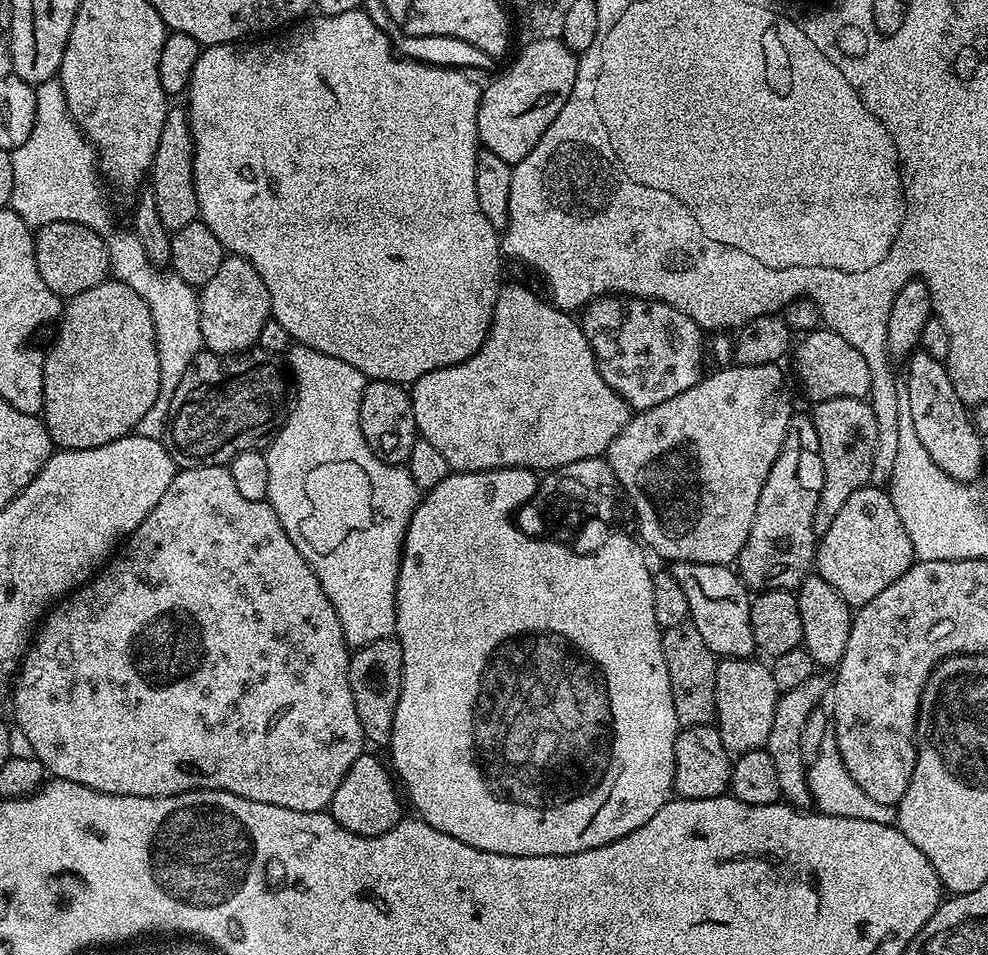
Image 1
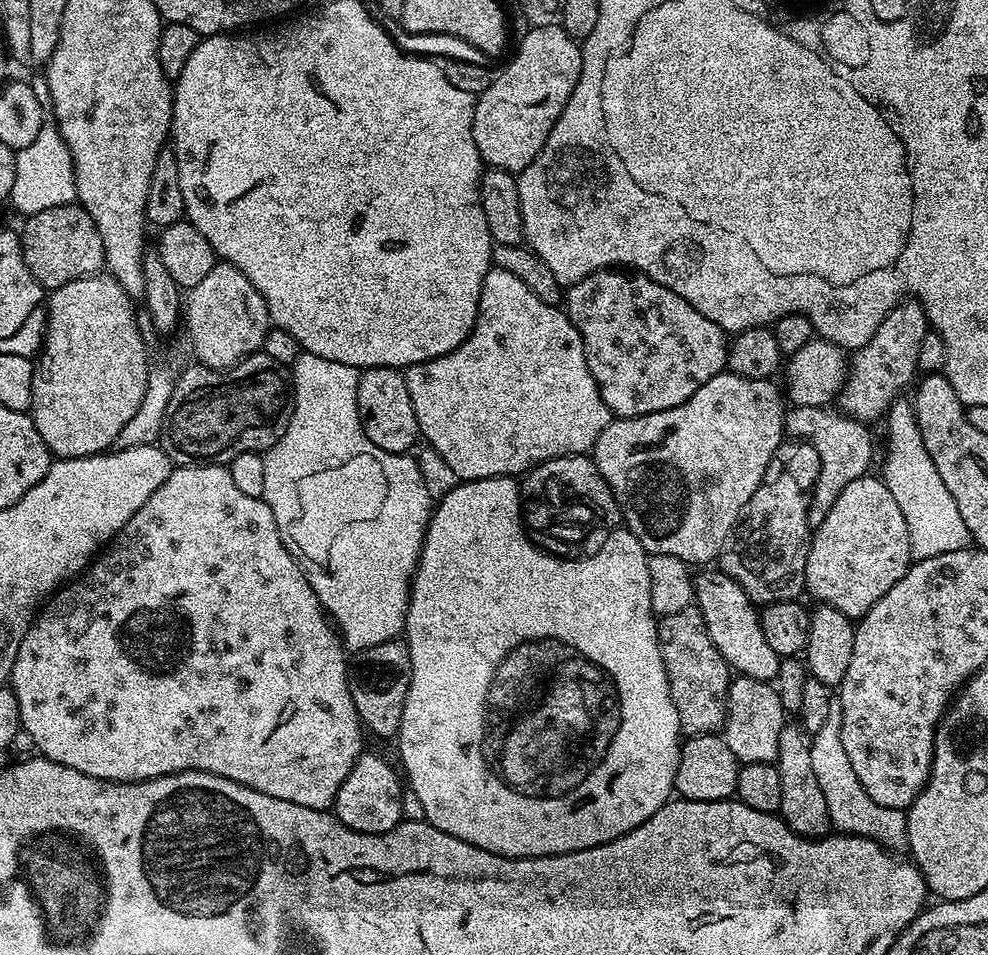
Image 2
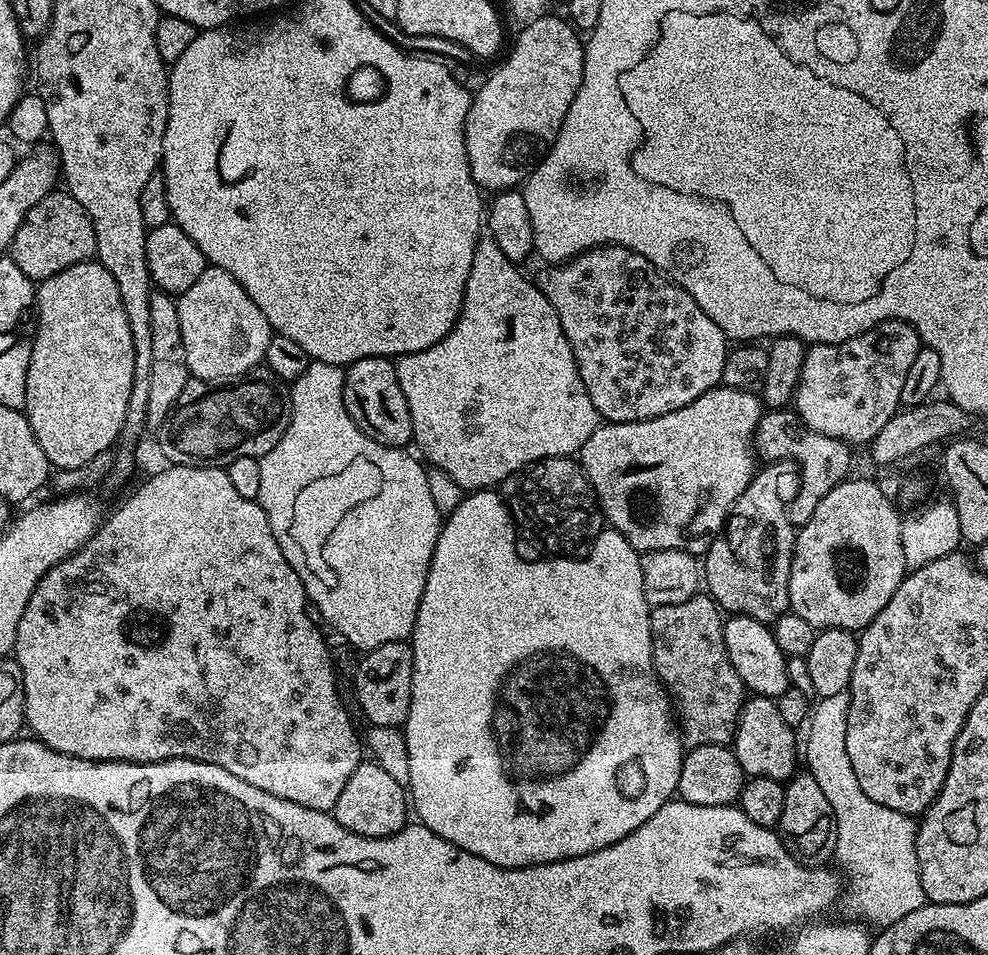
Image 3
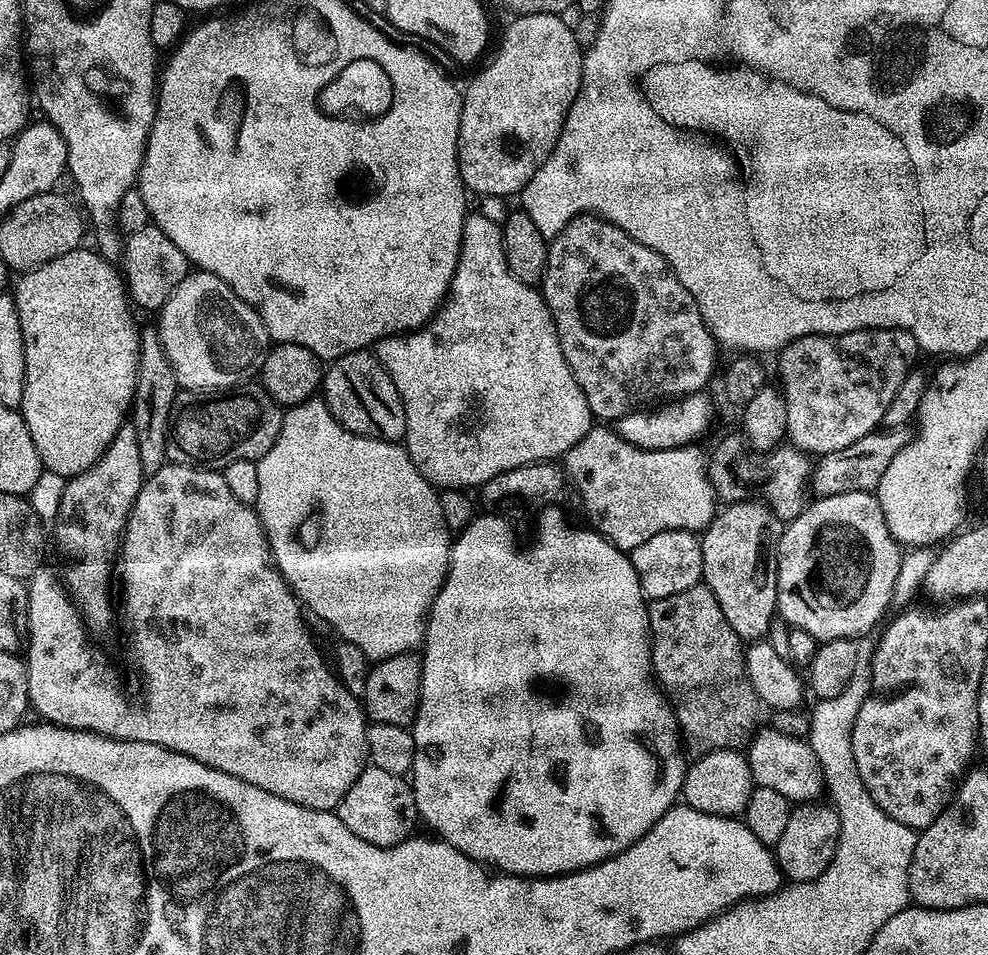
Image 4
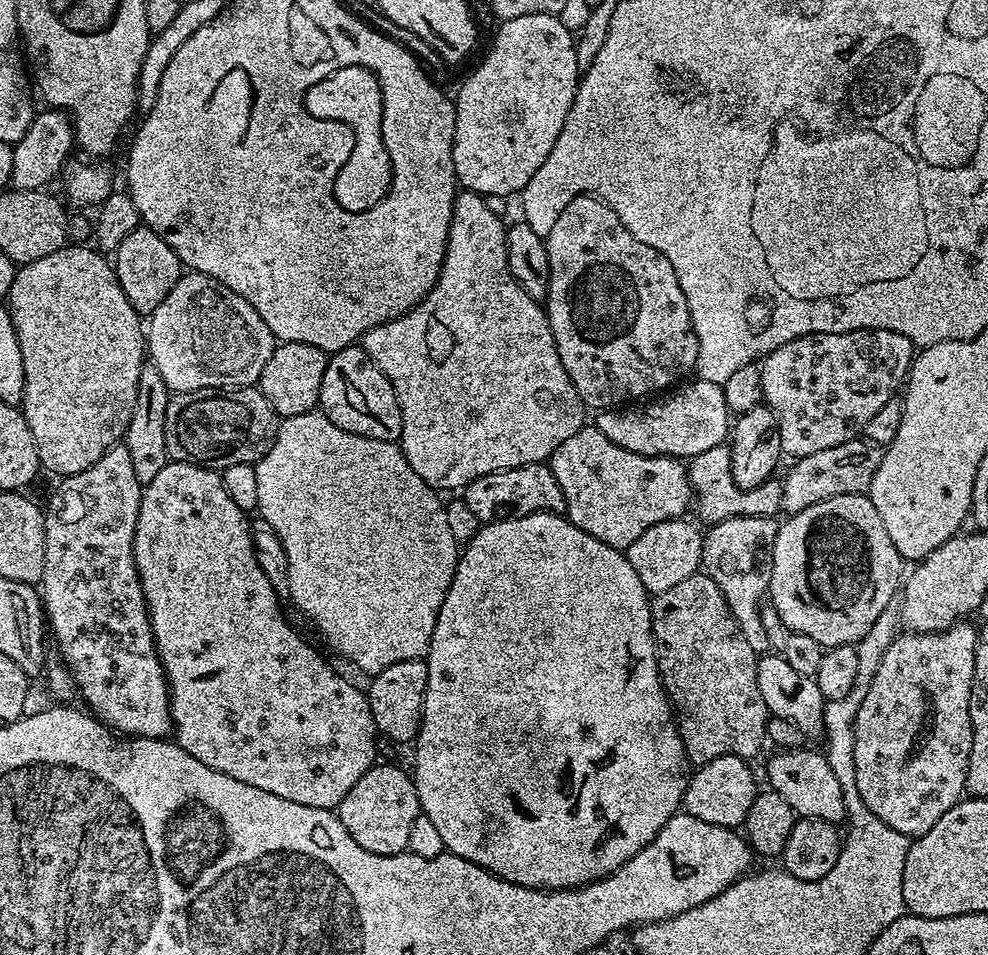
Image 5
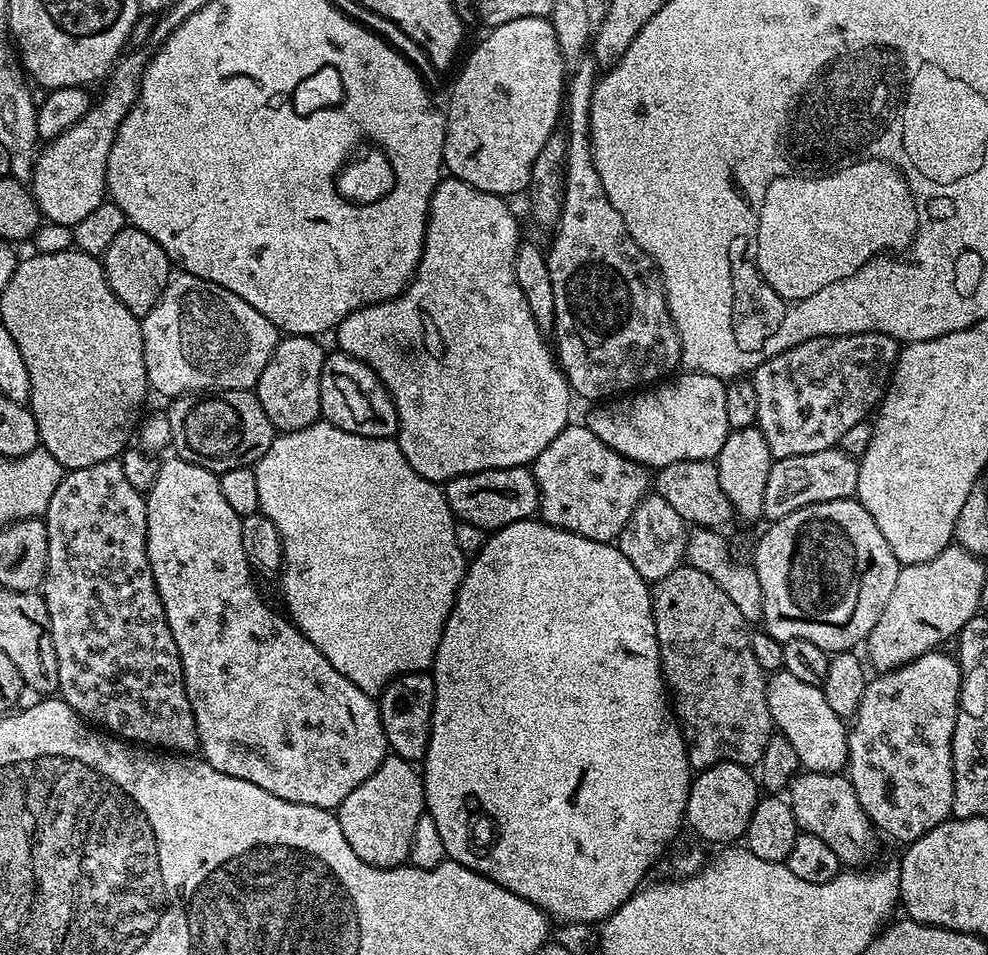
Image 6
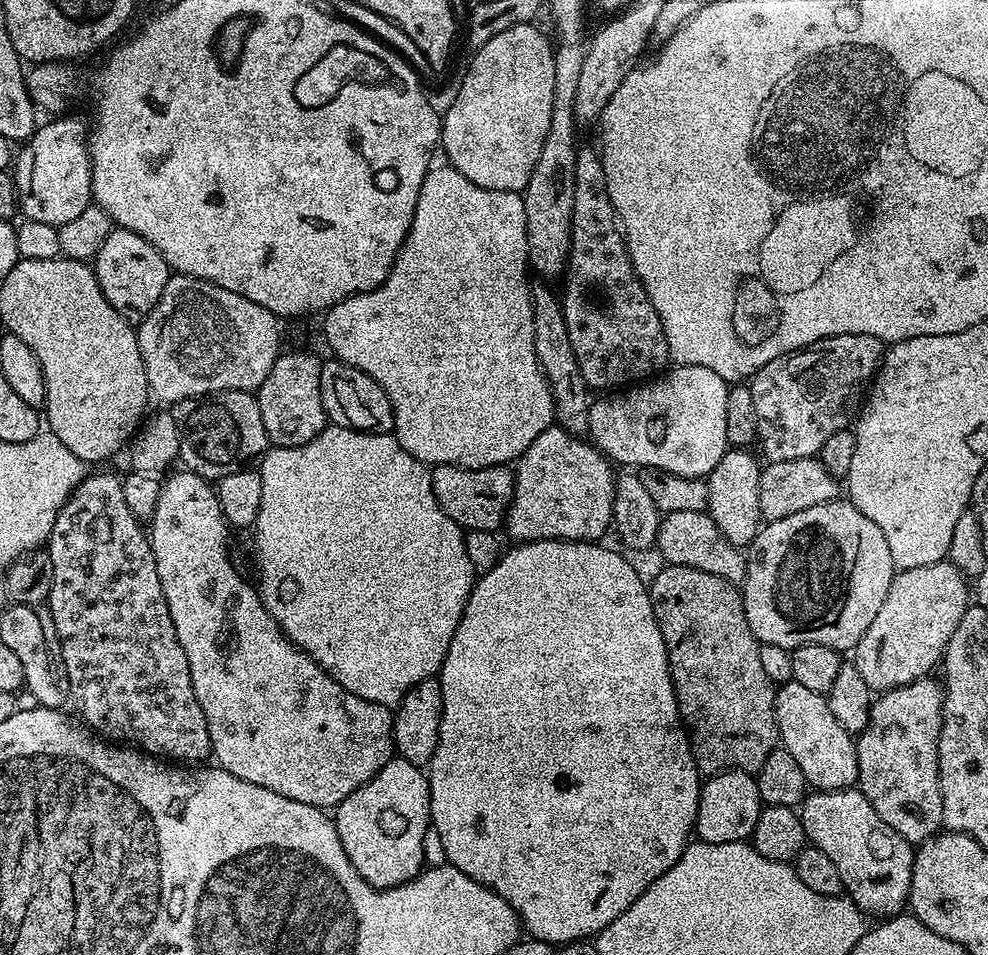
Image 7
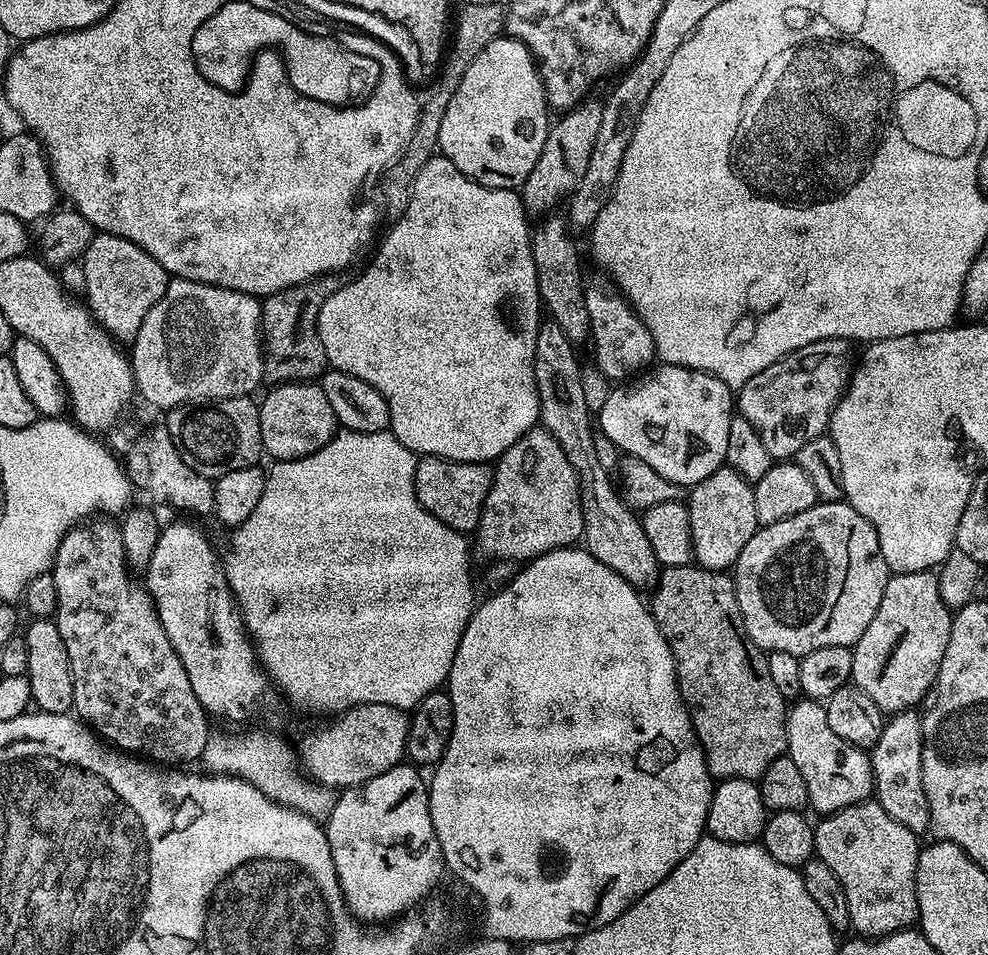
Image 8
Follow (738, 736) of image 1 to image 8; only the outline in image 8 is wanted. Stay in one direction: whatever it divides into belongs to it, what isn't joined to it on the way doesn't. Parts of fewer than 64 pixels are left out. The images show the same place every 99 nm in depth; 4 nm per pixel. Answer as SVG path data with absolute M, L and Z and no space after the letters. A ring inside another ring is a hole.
M874 798L863 800L860 804L854 806L846 806L837 812L827 813L823 817L821 824L815 825L816 833L816 851L815 859L826 862L826 866L830 866L830 870L834 870L834 874L838 880L842 882L842 890L846 890L846 906L848 907L848 919L851 927L857 928L859 935L864 938L879 938L889 936L892 932L901 932L904 928L911 928L918 920L918 902L916 901L916 867L918 866L918 858L920 857L920 849L922 847L917 833L906 830L906 826L902 826L902 822L894 822L894 818L890 818L890 814L886 814L886 810L882 810L880 803Z

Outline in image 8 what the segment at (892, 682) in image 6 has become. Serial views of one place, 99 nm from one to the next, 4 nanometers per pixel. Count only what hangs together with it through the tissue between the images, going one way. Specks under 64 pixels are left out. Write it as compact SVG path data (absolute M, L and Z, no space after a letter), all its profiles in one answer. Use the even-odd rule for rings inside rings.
M915 711L897 712L885 723L878 742L870 750L872 761L872 787L874 799L906 830L917 834L929 831L932 819L922 784L922 752L924 750L924 725Z

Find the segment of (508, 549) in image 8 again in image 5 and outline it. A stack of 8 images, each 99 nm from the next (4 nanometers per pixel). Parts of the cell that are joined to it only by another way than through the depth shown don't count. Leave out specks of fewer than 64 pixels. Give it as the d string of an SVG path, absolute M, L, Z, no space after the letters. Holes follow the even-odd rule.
M594 426L582 427L578 430L578 434L574 434L571 438L566 438L566 442L562 442L562 446L558 446L558 450L554 450L554 454L550 458L550 467L554 478L558 478L558 486L562 486L562 494L566 502L567 520L574 526L578 526L578 530L586 530L586 534L598 538L598 542L606 542L606 546L610 546L611 548L626 550L632 542L635 542L642 536L644 531L654 526L655 523L683 517L685 515L684 511L686 511L687 508L689 511L690 505L693 503L692 487L688 481L688 469L677 457L634 454L630 450L626 450L622 446L610 442L610 438L606 438L606 434L602 434L602 430L598 430Z

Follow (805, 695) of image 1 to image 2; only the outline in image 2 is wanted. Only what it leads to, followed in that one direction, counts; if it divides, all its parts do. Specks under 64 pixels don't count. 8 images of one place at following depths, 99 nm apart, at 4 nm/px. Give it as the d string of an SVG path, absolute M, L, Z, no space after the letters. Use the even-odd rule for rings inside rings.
M788 722L778 738L778 746L780 749L775 766L778 779L782 782L782 802L778 813L780 819L800 836L819 838L829 835L833 831L830 806L826 806L826 794L822 794L822 789L818 787L818 778L814 775L809 737L799 723Z

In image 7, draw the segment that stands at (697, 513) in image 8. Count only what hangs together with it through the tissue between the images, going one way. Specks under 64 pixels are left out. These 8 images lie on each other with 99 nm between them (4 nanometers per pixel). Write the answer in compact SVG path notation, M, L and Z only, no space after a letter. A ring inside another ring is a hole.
M748 450L725 452L718 466L706 477L708 482L708 515L712 516L721 535L734 547L743 549L751 544L762 527L762 517L758 506L758 482L761 461L751 456Z

